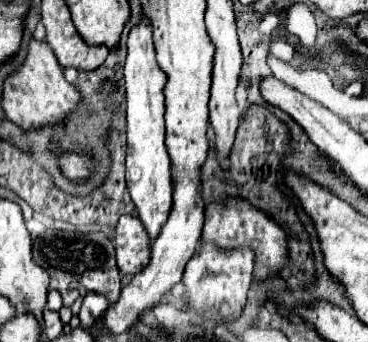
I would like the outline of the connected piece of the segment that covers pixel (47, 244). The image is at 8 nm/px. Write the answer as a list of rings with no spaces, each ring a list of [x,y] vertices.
[[[47,230],[45,234],[33,238],[33,260],[49,272],[51,276],[49,288],[67,292],[69,284],[77,280],[89,292],[99,292],[107,296],[111,304],[119,298],[121,274],[115,264],[115,248],[113,248],[113,242],[101,232],[87,232],[87,234],[81,234],[77,240],[73,240],[73,232]]]

